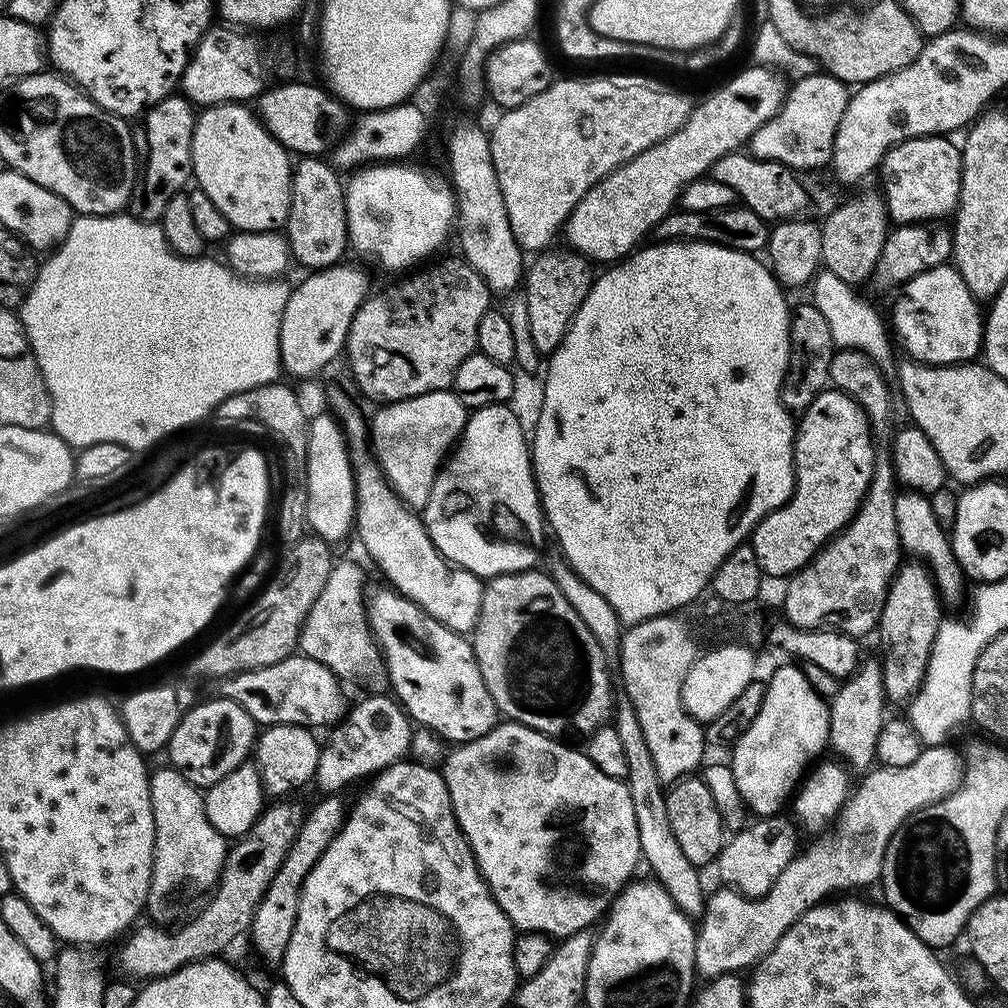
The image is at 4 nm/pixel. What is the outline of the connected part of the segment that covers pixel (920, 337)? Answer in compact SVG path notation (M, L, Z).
M946 263L938 265L934 270L926 270L903 285L901 292L904 293L897 298L896 305L892 308L890 328L899 347L901 344L911 359L922 364L963 364L975 361L981 355L986 320L976 296L970 294L970 286L966 286L962 274L955 266Z

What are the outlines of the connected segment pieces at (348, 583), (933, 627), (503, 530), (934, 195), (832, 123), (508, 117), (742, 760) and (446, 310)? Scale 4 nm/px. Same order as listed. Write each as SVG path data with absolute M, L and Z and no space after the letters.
M344 560L333 563L330 570L330 578L326 578L326 586L322 586L322 594L318 594L317 601L314 606L310 606L310 614L306 614L304 625L300 631L300 643L298 645L299 651L305 656L314 658L314 662L322 662L322 666L326 666L332 673L339 676L341 681L347 682L349 685L357 684L360 688L365 688L363 691L368 694L384 694L389 691L390 685L388 683L388 671L384 665L384 655L380 653L380 646L376 642L376 637L372 635L372 628L368 625L368 609L366 607L366 591L364 592L364 572L356 564L351 564L350 561Z
M920 562L901 563L888 588L878 625L878 637L884 647L884 694L889 705L907 705L920 691L920 683L924 681L926 666L930 662L930 650L942 619L940 606L942 599L929 569Z
M495 404L477 408L469 415L464 431L456 441L450 455L436 475L430 498L422 509L422 519L428 537L447 558L449 564L470 570L481 578L491 578L526 572L537 567L540 547L546 536L546 521L536 491L536 477L532 470L530 444L524 440L524 428L511 412L508 404Z
M947 135L919 136L913 140L904 140L885 154L880 161L878 176L884 179L882 195L888 205L888 218L893 225L924 224L925 222L940 222L943 216L951 217L960 201L960 183L962 182L961 145L956 144Z
M819 75L804 76L789 87L788 95L776 116L752 135L751 155L760 160L782 162L793 170L831 165L834 134L838 134L838 122L842 122L842 114L846 114L850 88L838 78Z
M556 78L542 94L534 94L530 102L507 109L501 115L504 117L490 128L490 139L494 170L498 170L498 186L502 186L502 198L506 198L510 230L514 230L514 238L521 249L528 254L547 249L551 245L548 243L563 229L574 206L603 176L682 127L693 107L694 100L664 84Z
M792 664L782 665L772 681L767 681L762 710L731 749L734 781L747 807L760 818L777 815L787 800L789 803L815 756L829 747L828 704L816 693L807 674L795 668L800 666Z
M462 258L431 264L424 266L429 268L416 270L421 272L408 274L413 276L390 285L385 292L373 291L354 314L354 322L350 322L346 345L348 364L357 386L375 402L392 404L418 394L451 389L460 363L477 351L478 322L490 306L490 293L484 280Z

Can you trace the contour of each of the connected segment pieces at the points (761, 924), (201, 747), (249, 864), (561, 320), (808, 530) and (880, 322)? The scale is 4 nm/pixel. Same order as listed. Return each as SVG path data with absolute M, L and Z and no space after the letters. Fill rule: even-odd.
M928 746L910 762L910 766L901 768L885 768L876 766L863 777L864 780L855 785L854 791L849 795L840 815L834 824L834 829L821 835L812 846L805 851L799 851L789 862L782 873L778 874L774 884L767 894L761 897L750 898L734 891L732 888L722 886L707 895L704 912L700 917L696 935L696 975L705 981L715 976L740 974L753 966L759 965L765 956L778 946L782 934L800 920L806 910L825 901L834 892L860 888L863 884L875 885L880 879L882 862L886 854L886 846L892 835L916 812L922 811L926 806L936 804L944 796L950 795L960 785L962 775L962 760L954 749L949 746Z
M223 698L193 703L178 722L174 734L166 745L171 767L177 768L187 780L201 790L206 790L238 765L245 763L253 751L258 735L258 725L238 706Z
M292 798L269 803L251 830L229 847L224 869L211 893L213 896L197 910L196 916L190 917L173 936L160 932L156 924L141 923L127 937L129 940L120 950L120 968L128 975L125 977L140 982L155 980L196 960L219 957L231 940L238 939L243 932L245 935L252 927L252 915L256 913L262 894L266 894L270 882L274 882L278 866L282 866L298 830L304 825L305 815L305 805L295 804Z
M571 250L552 251L537 255L533 259L537 260L527 265L526 275L522 280L522 295L526 310L530 314L530 334L534 337L534 346L538 346L542 354L555 352L557 346L566 338L568 325L572 323L586 294L592 289L594 279L593 265L587 256Z
M825 390L810 402L796 424L796 489L781 508L756 523L750 537L765 577L787 578L802 570L854 518L876 469L878 453L872 440L872 424L853 396Z
M827 270L816 273L811 285L810 302L818 306L819 312L825 316L826 322L830 325L830 338L834 338L837 349L849 348L858 350L866 354L880 371L885 374L895 373L898 367L898 355L892 350L894 340L890 335L889 325L880 317L880 312L872 304L867 304L859 296L857 289L853 285L842 282L835 274L830 274ZM889 336L889 337L888 337Z

